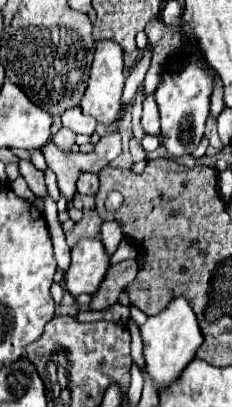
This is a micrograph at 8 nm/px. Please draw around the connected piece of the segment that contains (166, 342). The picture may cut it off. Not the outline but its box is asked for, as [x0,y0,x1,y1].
[140,298,202,390]

